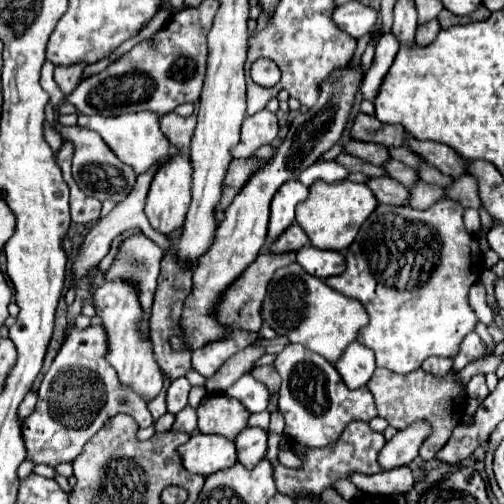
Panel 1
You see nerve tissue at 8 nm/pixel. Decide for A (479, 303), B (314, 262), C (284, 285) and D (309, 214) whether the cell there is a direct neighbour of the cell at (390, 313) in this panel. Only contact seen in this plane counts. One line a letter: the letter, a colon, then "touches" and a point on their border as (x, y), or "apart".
A: touches (470, 302)
B: touches (344, 268)
C: touches (354, 299)
D: touches (360, 227)

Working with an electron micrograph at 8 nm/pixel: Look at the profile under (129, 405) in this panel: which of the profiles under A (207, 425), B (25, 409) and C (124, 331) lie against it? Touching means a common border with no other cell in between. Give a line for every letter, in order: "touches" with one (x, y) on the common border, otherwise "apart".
A: apart
B: touches (34, 406)
C: touches (116, 370)

